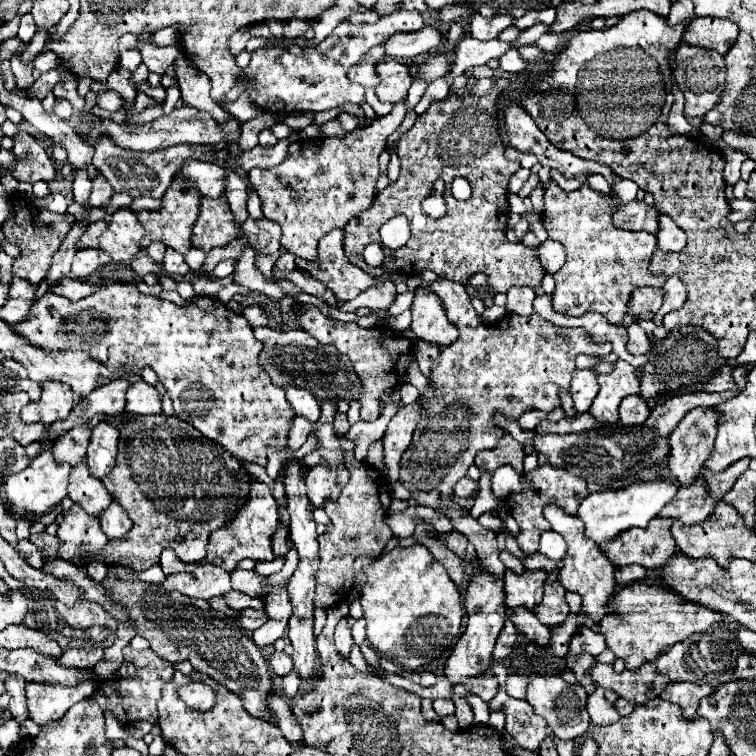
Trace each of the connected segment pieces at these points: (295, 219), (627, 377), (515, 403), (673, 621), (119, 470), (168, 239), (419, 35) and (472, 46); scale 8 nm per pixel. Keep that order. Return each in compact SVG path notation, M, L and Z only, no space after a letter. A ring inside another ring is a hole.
M415 81L413 87L409 89L409 101L395 105L395 111L391 115L373 121L373 125L367 129L355 129L345 139L335 139L335 137L315 137L309 141L299 139L289 145L287 157L281 165L271 167L271 169L251 169L249 171L249 181L261 199L263 215L281 225L281 229L283 229L281 245L289 253L293 253L297 257L305 257L305 259L315 259L317 257L317 241L325 233L329 233L333 229L343 229L349 223L349 219L353 219L357 213L371 207L375 189L377 189L377 179L379 179L379 155L385 149L385 141L401 125L407 109L411 109L411 105L419 103L419 99L423 97L427 87L429 87L427 81Z
M617 361L613 373L599 375L599 393L589 409L591 417L595 417L603 425L611 425L619 421L619 403L623 397L639 393L639 379L635 377L635 369L625 363Z
M439 279L439 281L431 283L431 289L443 301L449 322L458 328L461 335L455 343L441 349L441 355L437 357L437 365L433 365L433 373L429 377L429 387L427 387L427 391L423 391L419 395L423 419L417 425L417 429L423 433L429 433L429 431L449 433L449 435L459 437L459 443L421 443L421 439L419 439L421 433L415 433L411 447L403 453L401 481L411 491L413 499L419 505L437 507L443 513L447 513L447 517L453 521L455 531L463 533L469 539L469 543L475 545L477 559L481 561L481 567L485 567L485 571L493 573L497 579L503 579L505 565L499 561L495 535L491 531L483 529L477 523L477 519L473 519L471 515L461 515L461 507L451 499L453 485L461 477L467 475L467 469L473 465L473 459L479 451L493 449L497 445L497 441L503 437L505 431L495 423L495 419L493 419L495 413L503 413L507 419L517 421L521 417L521 413L531 411L531 409L539 409L539 411L549 413L555 407L561 407L559 395L561 395L561 391L569 391L569 383L571 383L571 375L575 371L577 355L587 353L587 355L595 355L595 357L605 357L613 351L613 345L611 343L595 343L585 329L557 327L551 321L539 317L537 313L533 313L531 317L519 317L519 315L509 313L507 317L503 317L501 321L497 321L493 325L481 325L481 317L475 313L473 305L471 305L471 297L467 295L467 291L461 283ZM453 401L459 401L459 423L455 423L451 427L443 427L443 425L449 425L449 417L457 417L457 413L453 413L453 409L457 409L457 405L453 405Z
M633 583L623 587L619 593L615 593L611 609L613 613L605 615L595 629L607 637L607 647L625 661L627 669L637 669L647 661L655 661L675 643L681 643L693 633L701 633L707 627L723 621L721 613L691 603L673 589L647 583Z
M127 415L125 419L119 417L107 417L111 425L119 427L121 439L119 439L119 455L113 471L101 479L107 491L113 495L113 499L119 501L119 505L127 511L129 519L133 521L131 531L123 539L109 541L99 557L107 565L129 565L135 571L143 571L159 563L163 549L173 549L181 561L197 563L207 555L207 543L209 535L215 529L221 529L245 505L249 499L249 485L251 475L241 467L241 463L221 445L215 441L209 441L199 431L195 431L189 423L167 417L167 415L149 415L149 417L133 417Z
M173 179L165 195L161 197L161 207L155 211L141 211L141 225L145 227L143 247L147 247L153 241L163 241L167 247L173 247L175 251L185 255L191 247L191 231L197 221L199 203L201 203L201 193L197 193L193 185L181 185L181 181Z
M427 25L415 33L395 33L391 37L391 45L387 45L387 57L393 59L413 59L419 55L437 53L441 49L445 33L441 27Z
M465 35L459 45L457 45L457 61L453 65L453 69L447 74L447 80L449 86L452 86L453 82L459 75L463 75L467 69L471 67L477 67L477 65L487 65L487 61L495 59L495 57L501 57L507 49L515 47L513 43L505 43L505 41L499 41L499 39L493 39L493 41L477 41L469 35Z

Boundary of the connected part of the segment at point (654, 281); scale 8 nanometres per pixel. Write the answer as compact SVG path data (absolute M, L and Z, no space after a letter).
M555 181L545 191L543 225L549 239L563 243L567 251L567 263L553 275L553 309L563 315L581 317L589 311L605 315L613 325L621 325L629 311L631 293L635 287L663 287L665 277L649 271L651 255L657 249L655 235L619 231L611 223L615 201L597 193L589 185L577 191L563 191Z

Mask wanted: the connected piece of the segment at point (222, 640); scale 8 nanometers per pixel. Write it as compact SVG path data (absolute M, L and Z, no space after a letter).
M113 571L103 585L109 589L109 595L115 601L127 605L129 615L137 625L137 635L145 637L157 655L171 663L189 661L199 673L221 681L221 685L237 693L249 713L255 717L265 717L269 723L277 725L269 713L269 705L265 705L269 693L273 693L271 671L259 647L253 643L249 633L237 625L237 621L227 617L223 611L215 611L205 599L191 599L177 591L169 593L161 589L161 585L153 583L119 581Z

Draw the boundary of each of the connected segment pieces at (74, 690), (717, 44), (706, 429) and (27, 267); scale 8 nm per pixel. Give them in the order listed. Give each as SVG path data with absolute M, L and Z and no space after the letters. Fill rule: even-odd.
M91 677L75 687L27 683L25 695L27 695L27 705L29 705L29 717L37 725L57 721L69 711L69 707L91 697L97 691L97 687L99 683Z
M695 17L685 33L683 41L687 45L713 49L725 55L737 39L737 25L729 19L713 19L713 17Z
M693 409L685 415L685 419L679 423L679 427L671 433L671 455L669 455L669 471L673 475L673 479L681 485L681 487L689 487L693 485L703 469L703 463L707 461L707 457L713 451L713 441L717 435L717 419L719 413L715 409Z
M17 195L17 199L13 201L13 215L17 215L17 223L13 223L11 219L5 221L1 227L3 227L3 233L5 233L5 239L9 243L15 243L21 247L21 257L15 259L13 263L13 273L15 277L21 277L21 279L27 279L29 283L33 285L39 285L49 267L51 267L51 257L53 253L61 247L65 235L69 233L69 229L72 228L75 219L71 215L55 215L55 213L49 213L49 211L37 211L25 197ZM47 221L51 221L53 225L45 225Z

